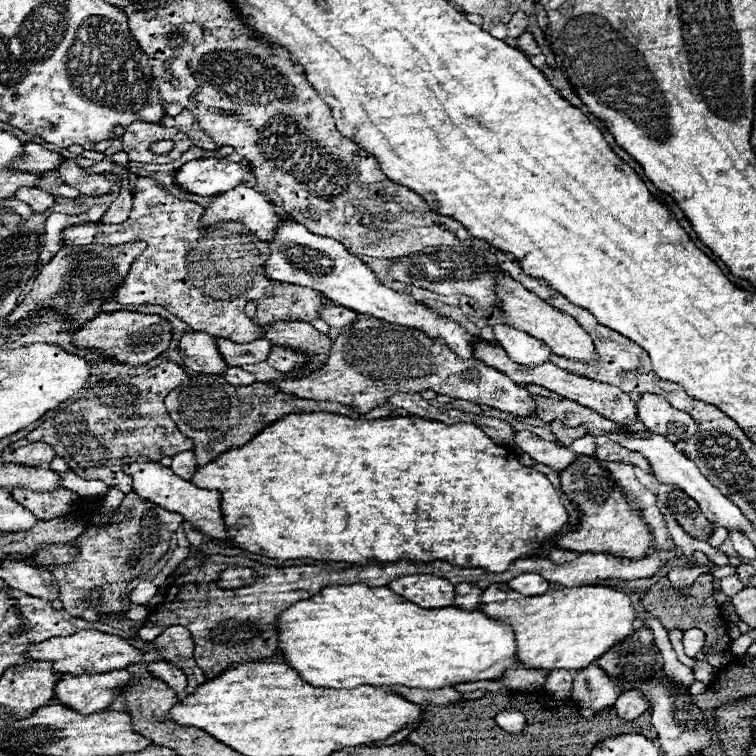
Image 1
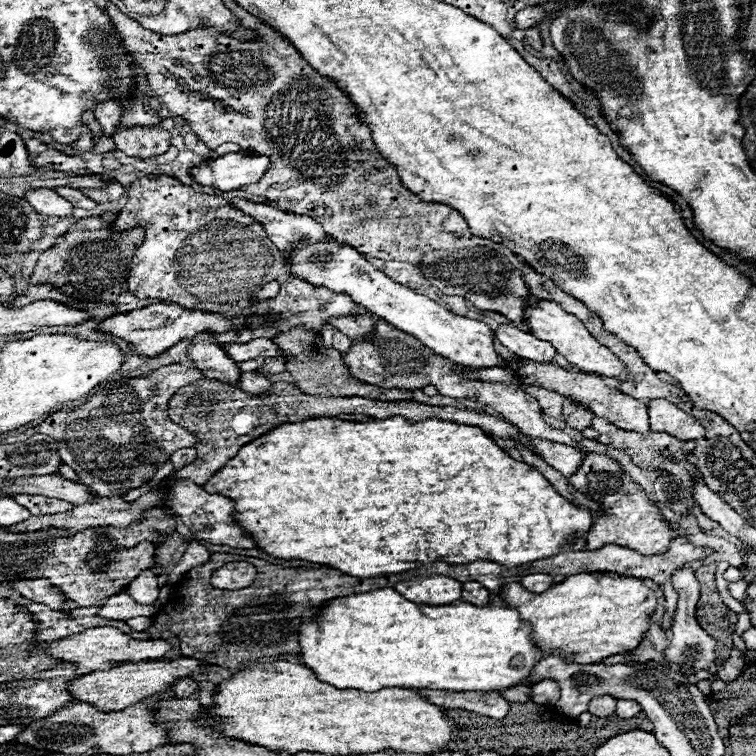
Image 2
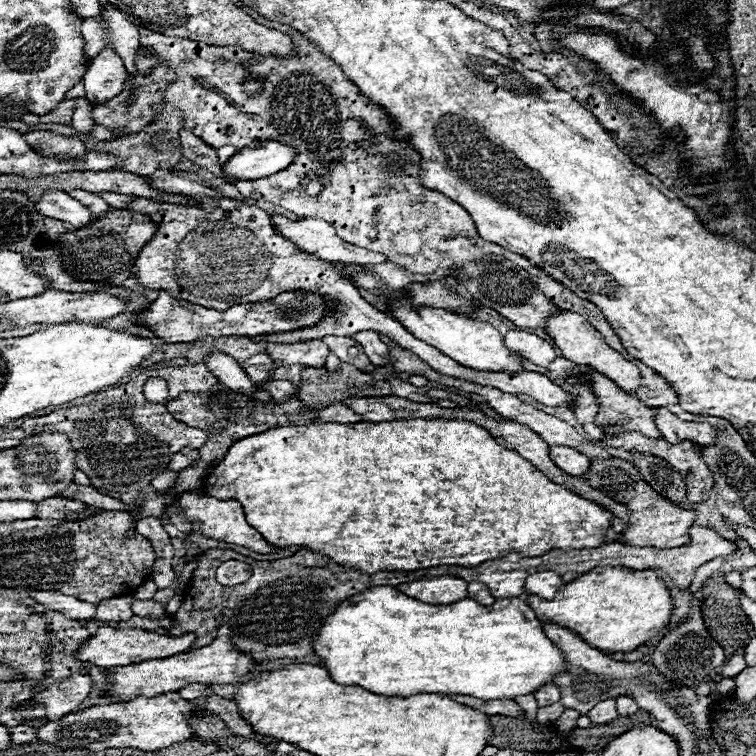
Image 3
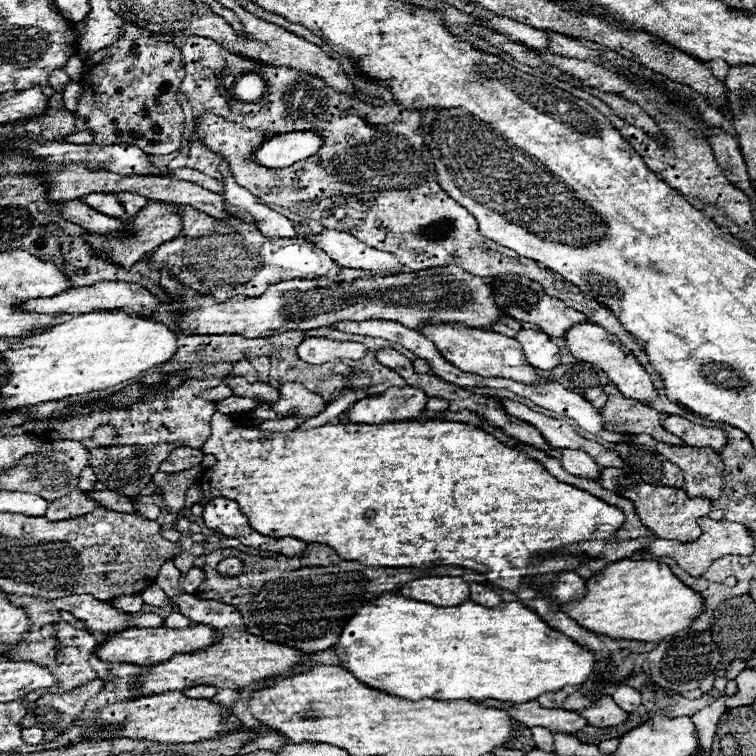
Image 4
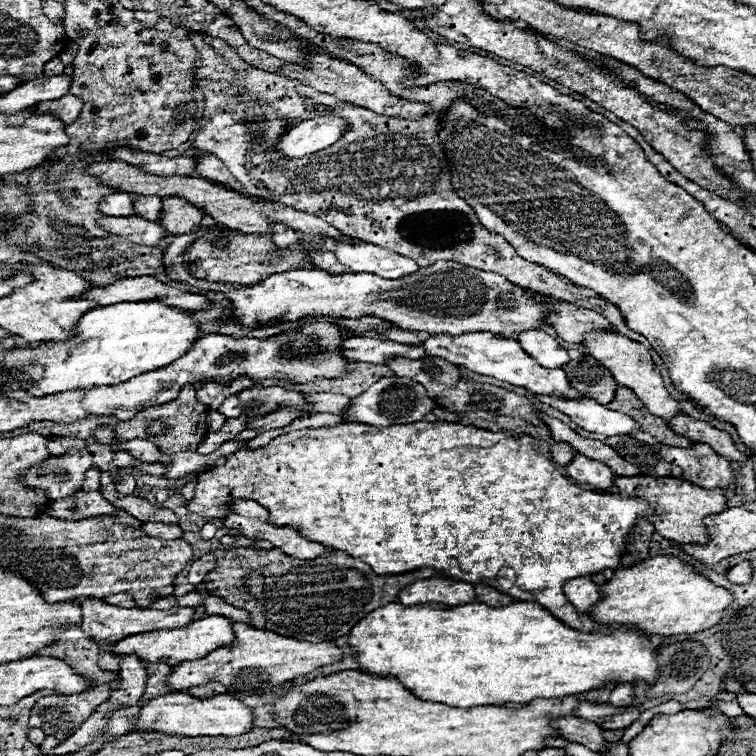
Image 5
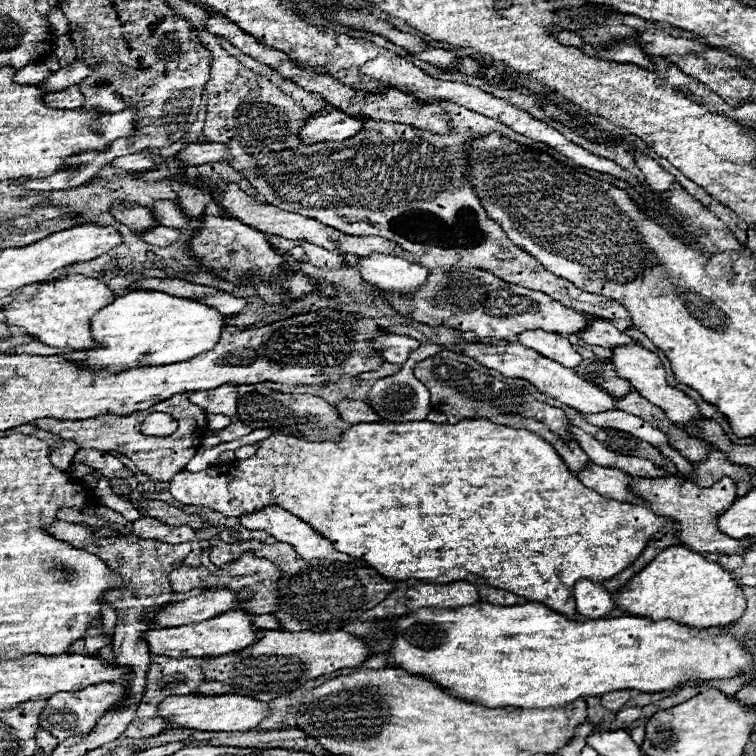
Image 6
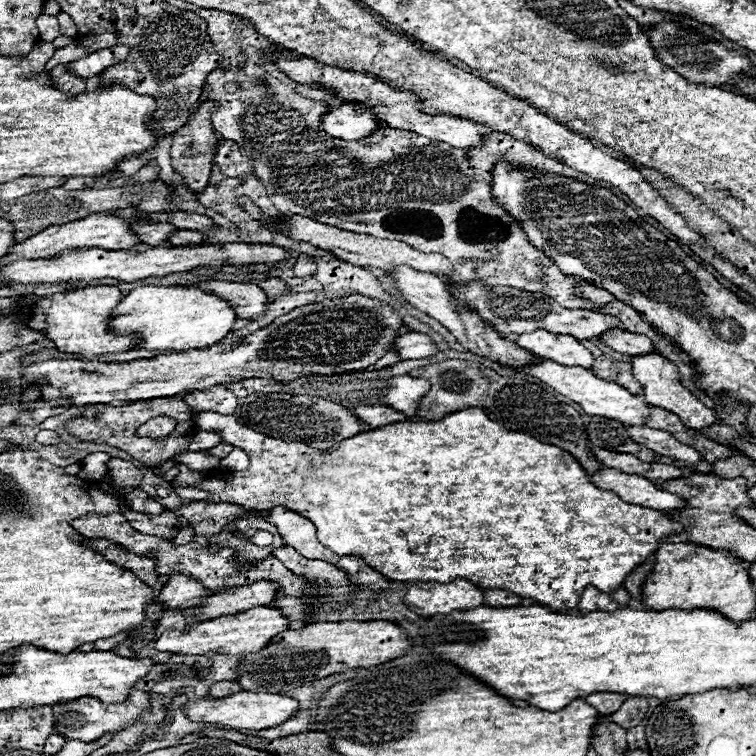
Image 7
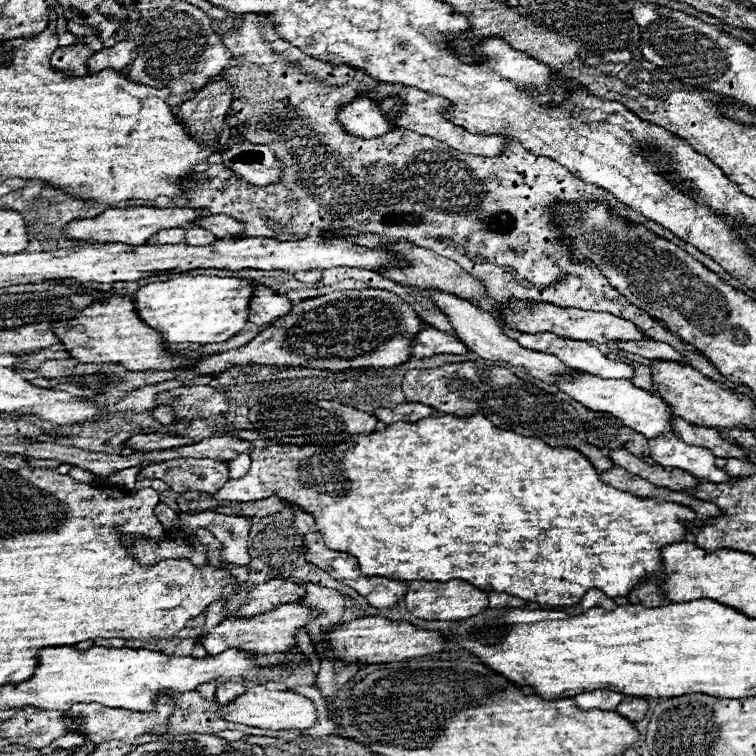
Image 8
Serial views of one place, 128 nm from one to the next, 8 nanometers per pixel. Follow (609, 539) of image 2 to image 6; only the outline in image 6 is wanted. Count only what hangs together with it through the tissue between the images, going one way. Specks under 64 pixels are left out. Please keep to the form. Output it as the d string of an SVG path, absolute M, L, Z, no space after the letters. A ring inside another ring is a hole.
M668 476L668 478L634 478L632 490L638 496L644 496L652 504L652 510L660 516L668 516L676 522L678 536L682 544L696 552L712 552L712 554L744 554L748 552L750 538L730 538L718 530L718 516L726 512L734 500L736 500L736 484L732 478L722 478L710 488L700 488L694 482L680 478L680 476Z

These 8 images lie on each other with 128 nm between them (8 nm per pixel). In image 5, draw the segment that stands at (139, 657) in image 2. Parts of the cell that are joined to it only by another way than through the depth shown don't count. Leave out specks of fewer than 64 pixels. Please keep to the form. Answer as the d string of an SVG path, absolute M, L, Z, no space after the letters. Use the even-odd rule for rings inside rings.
M206 616L202 620L196 620L188 626L182 628L172 628L172 630L152 630L152 632L142 632L142 634L132 634L122 638L120 642L114 644L112 654L122 656L122 654L136 654L146 662L166 662L166 664L180 664L184 660L198 660L212 650L218 648L228 648L234 644L234 630L232 630L232 620L224 616Z

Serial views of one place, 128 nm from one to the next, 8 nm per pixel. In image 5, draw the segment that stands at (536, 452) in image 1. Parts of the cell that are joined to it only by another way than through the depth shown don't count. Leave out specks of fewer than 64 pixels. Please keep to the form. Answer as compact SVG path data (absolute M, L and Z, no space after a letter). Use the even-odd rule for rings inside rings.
M580 454L574 456L570 466L566 466L566 474L570 478L574 478L576 482L590 484L604 492L610 490L610 486L614 486L614 478L616 478L612 468L608 468L596 460L588 460L586 456L580 456Z

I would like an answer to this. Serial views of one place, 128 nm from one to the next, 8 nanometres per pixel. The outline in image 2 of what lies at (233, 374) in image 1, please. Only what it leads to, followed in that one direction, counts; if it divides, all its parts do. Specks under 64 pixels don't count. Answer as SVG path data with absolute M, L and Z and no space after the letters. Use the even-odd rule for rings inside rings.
M242 372L242 378L240 378L238 386L240 386L244 392L258 394L258 392L270 390L270 388L272 388L272 382L270 382L266 376L260 376L260 374L256 374L256 372Z

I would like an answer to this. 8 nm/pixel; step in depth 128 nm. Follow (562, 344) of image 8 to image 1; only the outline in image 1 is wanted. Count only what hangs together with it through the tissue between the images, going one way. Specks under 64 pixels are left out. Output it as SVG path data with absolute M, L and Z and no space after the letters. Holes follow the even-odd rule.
M496 324L494 326L494 336L500 342L500 346L506 350L506 354L516 360L518 364L526 364L526 366L536 366L536 364L544 364L550 358L550 346L546 346L544 342L536 340L534 336L516 330L508 324Z

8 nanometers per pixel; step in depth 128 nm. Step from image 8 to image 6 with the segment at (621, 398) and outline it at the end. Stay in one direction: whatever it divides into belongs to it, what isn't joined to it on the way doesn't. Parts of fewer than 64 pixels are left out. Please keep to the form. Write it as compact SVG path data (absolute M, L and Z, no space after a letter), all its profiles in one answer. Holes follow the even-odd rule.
M472 342L472 344L464 344L462 350L464 350L464 356L476 358L476 362L480 362L482 366L498 370L500 374L504 374L508 378L524 378L524 380L532 382L540 392L560 400L562 404L568 404L568 406L576 408L582 414L596 414L596 412L616 410L616 400L618 398L608 394L604 388L592 384L590 380L584 380L572 368L564 368L558 362L554 362L550 358L544 358L534 350L520 346L518 342L512 342L512 344L506 344L506 346L492 346L492 344Z

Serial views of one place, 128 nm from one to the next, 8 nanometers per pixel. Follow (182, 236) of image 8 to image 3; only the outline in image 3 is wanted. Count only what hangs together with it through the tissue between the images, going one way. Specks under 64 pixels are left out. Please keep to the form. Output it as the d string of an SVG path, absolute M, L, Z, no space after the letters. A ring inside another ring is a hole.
M76 190L76 192L70 192L70 196L74 196L76 200L80 200L84 206L90 208L90 212L94 214L106 214L110 210L110 206L98 196L98 194L92 194L92 192L84 192L84 190Z

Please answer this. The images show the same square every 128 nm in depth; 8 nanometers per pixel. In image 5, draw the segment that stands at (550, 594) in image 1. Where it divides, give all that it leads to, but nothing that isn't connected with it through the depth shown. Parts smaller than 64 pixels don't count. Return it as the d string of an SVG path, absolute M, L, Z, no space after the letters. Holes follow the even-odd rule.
M656 556L648 558L630 568L618 568L604 586L600 586L600 594L604 596L600 604L596 604L588 614L602 624L628 624L636 626L646 634L660 634L660 636L676 636L676 634L694 634L712 628L722 620L726 608L734 604L734 596L726 590L710 582L702 572L698 572L692 564L678 556Z

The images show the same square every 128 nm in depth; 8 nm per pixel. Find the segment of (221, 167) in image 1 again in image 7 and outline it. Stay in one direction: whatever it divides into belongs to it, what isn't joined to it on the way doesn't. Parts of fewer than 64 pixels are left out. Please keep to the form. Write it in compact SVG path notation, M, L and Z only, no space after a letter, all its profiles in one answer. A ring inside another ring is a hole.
M350 102L342 104L338 108L332 108L320 124L322 130L326 130L334 138L342 140L360 140L370 136L374 130L380 128L380 122L374 116L374 110L360 104Z

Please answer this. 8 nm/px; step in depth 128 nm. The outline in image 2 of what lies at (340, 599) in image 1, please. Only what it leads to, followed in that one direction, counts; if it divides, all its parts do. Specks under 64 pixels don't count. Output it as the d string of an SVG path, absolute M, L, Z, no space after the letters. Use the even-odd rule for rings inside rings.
M378 588L372 592L362 592L356 596L342 596L332 600L328 606L324 606L320 612L316 612L312 622L302 624L300 628L300 646L302 646L302 662L308 666L320 682L328 682L340 690L364 690L364 692L376 692L382 688L430 688L430 690L452 690L452 692L504 692L512 686L524 684L534 670L534 666L542 660L540 648L536 648L532 640L532 626L520 618L520 612L512 606L474 606L464 600L444 604L444 606L424 606L414 604L406 600L402 594L398 594L394 588Z

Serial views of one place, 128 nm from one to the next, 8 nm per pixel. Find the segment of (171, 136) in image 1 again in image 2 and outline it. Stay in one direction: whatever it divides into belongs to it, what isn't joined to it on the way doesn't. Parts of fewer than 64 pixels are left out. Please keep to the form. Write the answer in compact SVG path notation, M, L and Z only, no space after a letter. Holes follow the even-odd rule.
M156 126L118 130L112 134L112 140L118 150L136 158L152 158L170 148L170 134Z

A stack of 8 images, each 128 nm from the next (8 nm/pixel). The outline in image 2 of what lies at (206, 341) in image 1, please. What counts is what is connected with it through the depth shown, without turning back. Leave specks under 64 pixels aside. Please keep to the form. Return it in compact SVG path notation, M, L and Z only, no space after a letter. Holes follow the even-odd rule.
M198 342L190 346L188 354L190 354L190 360L204 372L206 378L220 380L232 386L238 384L242 372L238 364L224 352L222 346L210 344L210 342Z

